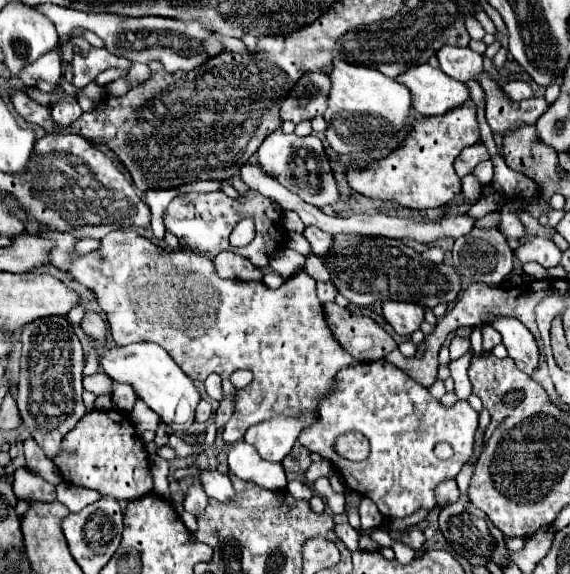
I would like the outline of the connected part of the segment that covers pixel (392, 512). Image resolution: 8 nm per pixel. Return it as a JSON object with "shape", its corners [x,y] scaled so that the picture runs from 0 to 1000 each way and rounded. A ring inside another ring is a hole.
{"shape":[[[677,625],[649,629],[649,632],[625,629],[614,639],[604,639],[589,650],[589,678],[582,678],[582,685],[572,688],[558,702],[558,730],[547,740],[533,744],[523,768],[540,786],[558,786],[568,800],[575,800],[596,821],[607,848],[614,855],[646,862],[663,880],[674,901],[716,901],[730,887],[761,887],[765,883],[761,852],[768,848],[772,838],[782,838],[786,831],[800,831],[811,810],[825,800],[835,744],[839,744],[839,720],[818,699],[804,699],[796,709],[779,713],[768,702],[768,695],[754,688],[747,674],[733,671],[726,660],[719,660],[709,646],[702,646]],[[607,751],[632,751],[646,761],[653,786],[642,803],[632,803],[632,807],[611,803],[586,786],[589,761]],[[765,772],[786,772],[796,793],[789,800],[768,800],[761,793]]]}

